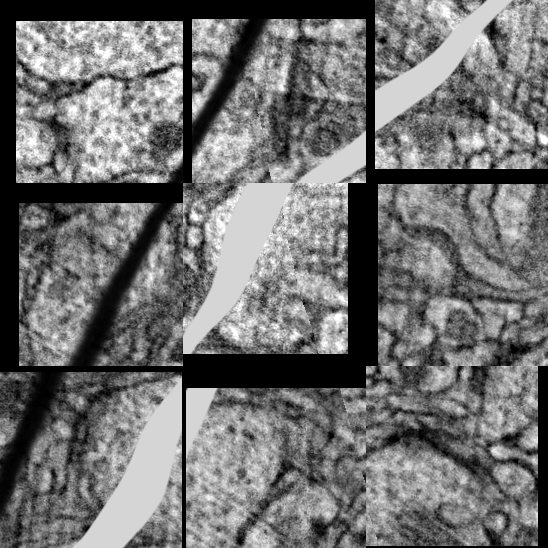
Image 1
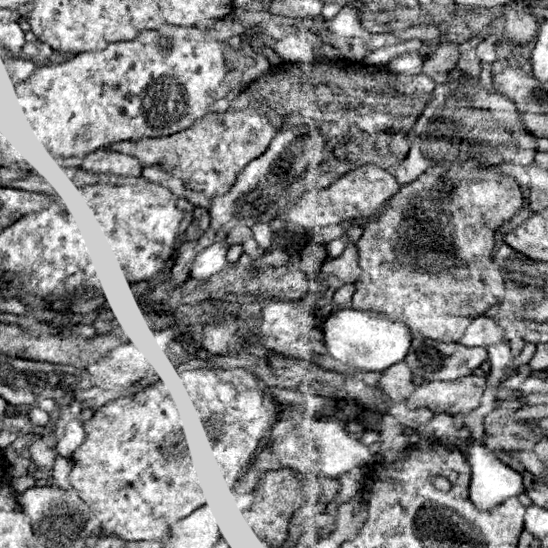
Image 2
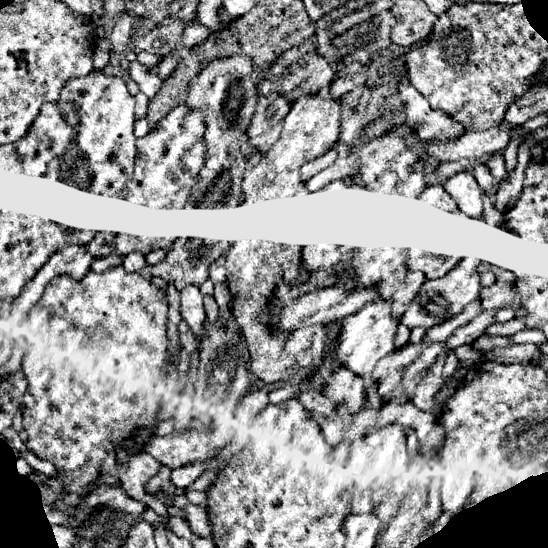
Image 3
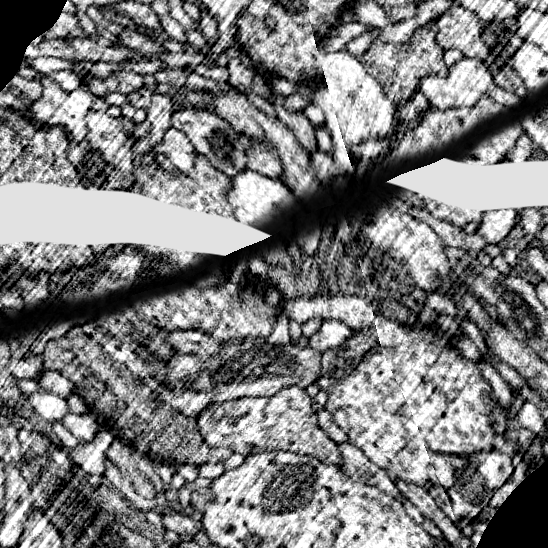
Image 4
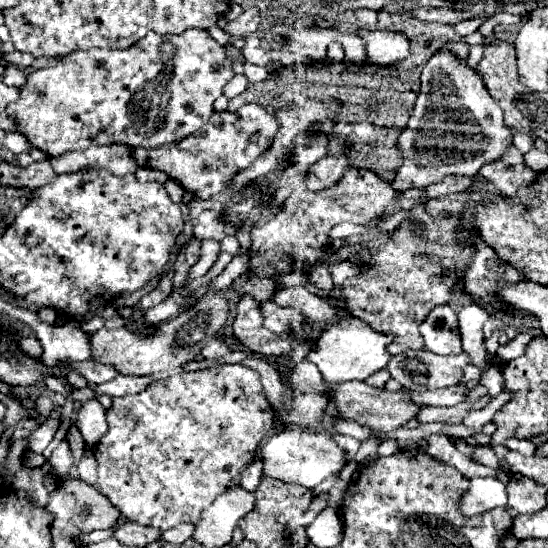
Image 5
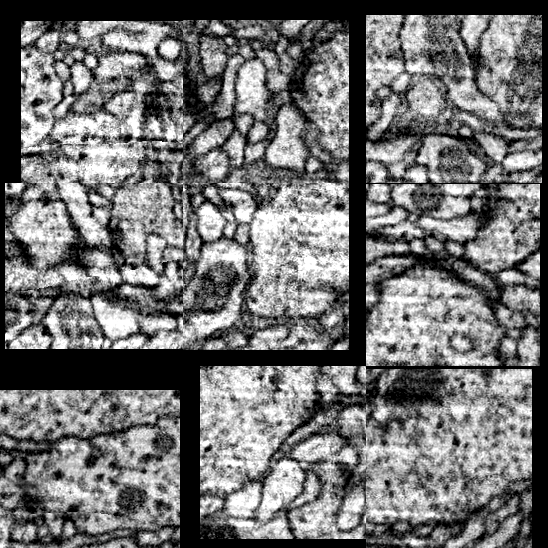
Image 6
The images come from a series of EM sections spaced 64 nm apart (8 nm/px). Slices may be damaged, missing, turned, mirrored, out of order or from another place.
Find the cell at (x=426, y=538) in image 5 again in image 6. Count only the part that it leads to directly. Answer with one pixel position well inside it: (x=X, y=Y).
(x=408, y=334)

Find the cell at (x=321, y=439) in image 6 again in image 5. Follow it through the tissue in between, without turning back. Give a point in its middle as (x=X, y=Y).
(x=250, y=480)

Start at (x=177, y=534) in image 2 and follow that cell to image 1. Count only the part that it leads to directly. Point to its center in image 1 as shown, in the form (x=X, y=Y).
(x=260, y=542)

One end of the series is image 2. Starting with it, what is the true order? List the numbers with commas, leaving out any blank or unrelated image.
2, 4, 5, 3, 1, 6

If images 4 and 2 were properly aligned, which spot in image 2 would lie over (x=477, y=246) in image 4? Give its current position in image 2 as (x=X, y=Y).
(x=73, y=403)

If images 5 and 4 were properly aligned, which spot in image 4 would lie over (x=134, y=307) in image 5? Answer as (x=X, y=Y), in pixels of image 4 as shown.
(x=394, y=295)

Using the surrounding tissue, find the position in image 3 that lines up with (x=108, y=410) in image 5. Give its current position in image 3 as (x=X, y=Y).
(x=203, y=507)

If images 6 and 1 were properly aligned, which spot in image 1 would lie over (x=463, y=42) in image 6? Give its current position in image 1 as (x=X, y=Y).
(x=470, y=206)

